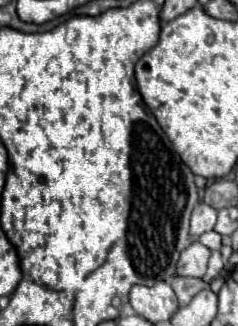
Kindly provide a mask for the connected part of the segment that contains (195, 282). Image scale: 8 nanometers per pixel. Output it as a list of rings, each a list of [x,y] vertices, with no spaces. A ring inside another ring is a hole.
[[[175,277],[171,287],[179,299],[179,307],[185,307],[199,291],[207,289],[209,285],[203,283],[201,279],[193,279],[193,277]]]

